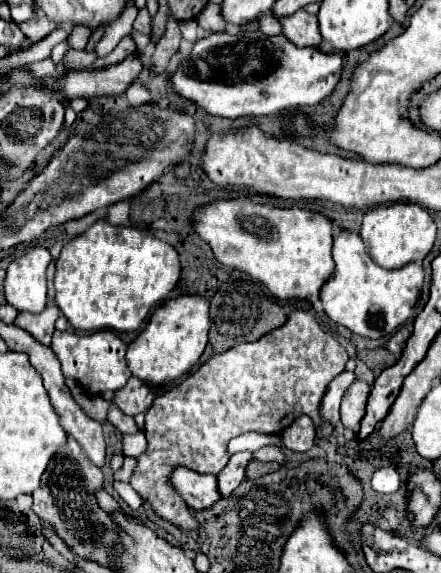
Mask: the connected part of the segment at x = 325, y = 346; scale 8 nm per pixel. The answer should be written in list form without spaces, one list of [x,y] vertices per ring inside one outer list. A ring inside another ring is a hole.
[[[293,311],[285,325],[279,329],[273,329],[271,333],[263,335],[255,343],[239,343],[231,347],[225,353],[217,353],[209,357],[195,373],[191,373],[187,379],[183,379],[179,385],[171,387],[163,395],[159,395],[149,411],[145,413],[145,437],[147,437],[147,451],[137,457],[137,467],[131,475],[131,487],[141,495],[143,501],[151,505],[155,515],[161,519],[167,519],[181,531],[193,531],[199,527],[197,519],[193,517],[193,509],[175,495],[173,485],[169,483],[169,477],[175,467],[187,467],[197,473],[213,473],[219,475],[223,467],[229,463],[227,443],[233,437],[239,437],[243,433],[263,433],[273,435],[287,429],[297,417],[307,415],[313,419],[315,431],[319,439],[327,439],[335,425],[329,425],[319,415],[319,407],[323,401],[323,395],[329,387],[329,383],[345,371],[347,363],[347,351],[331,337],[327,335],[313,315],[305,311]]]

